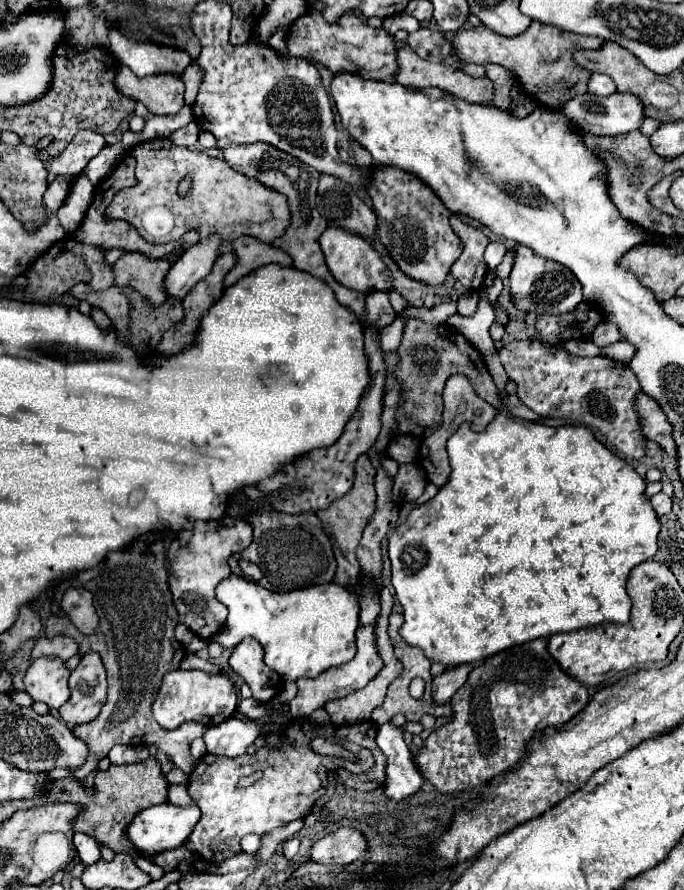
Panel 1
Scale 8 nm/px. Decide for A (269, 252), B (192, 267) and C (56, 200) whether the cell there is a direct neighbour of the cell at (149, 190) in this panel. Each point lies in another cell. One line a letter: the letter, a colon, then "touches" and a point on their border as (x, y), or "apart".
A: touches (254, 237)
B: touches (211, 235)
C: apart

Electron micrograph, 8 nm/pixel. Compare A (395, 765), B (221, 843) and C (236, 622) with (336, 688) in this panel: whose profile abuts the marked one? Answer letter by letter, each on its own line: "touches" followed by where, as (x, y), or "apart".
A: apart
B: touches (299, 717)
C: touches (340, 664)

